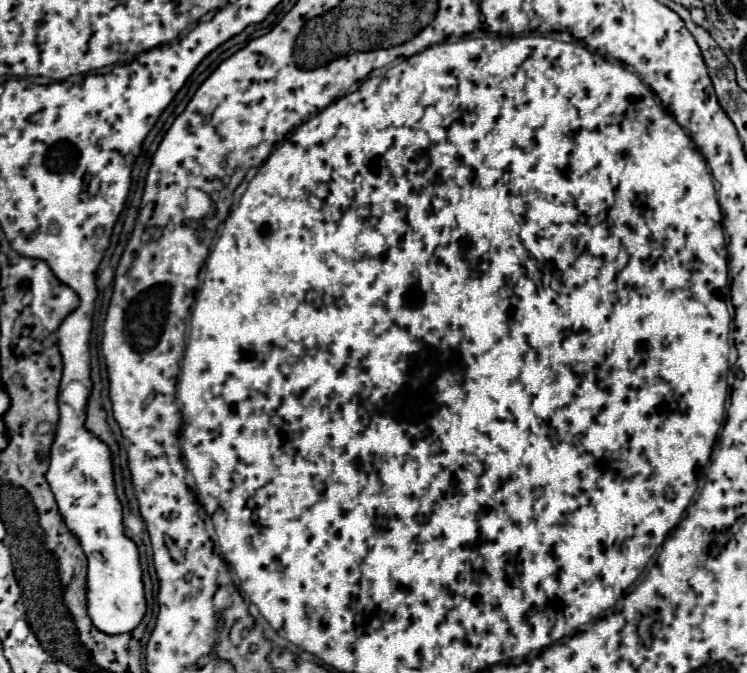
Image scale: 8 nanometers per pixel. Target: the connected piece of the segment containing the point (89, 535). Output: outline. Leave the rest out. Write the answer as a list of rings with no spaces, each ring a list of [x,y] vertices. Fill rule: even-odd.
[[[60,404],[60,418],[56,428],[56,438],[50,448],[50,470],[46,480],[56,496],[60,514],[70,528],[70,532],[80,540],[86,558],[88,558],[88,614],[94,626],[106,634],[122,634],[132,632],[146,614],[146,598],[144,598],[144,582],[142,568],[136,544],[124,534],[122,528],[122,504],[116,496],[114,472],[112,472],[112,452],[108,444],[104,444],[98,436],[84,428],[84,418],[78,416],[72,406]]]

